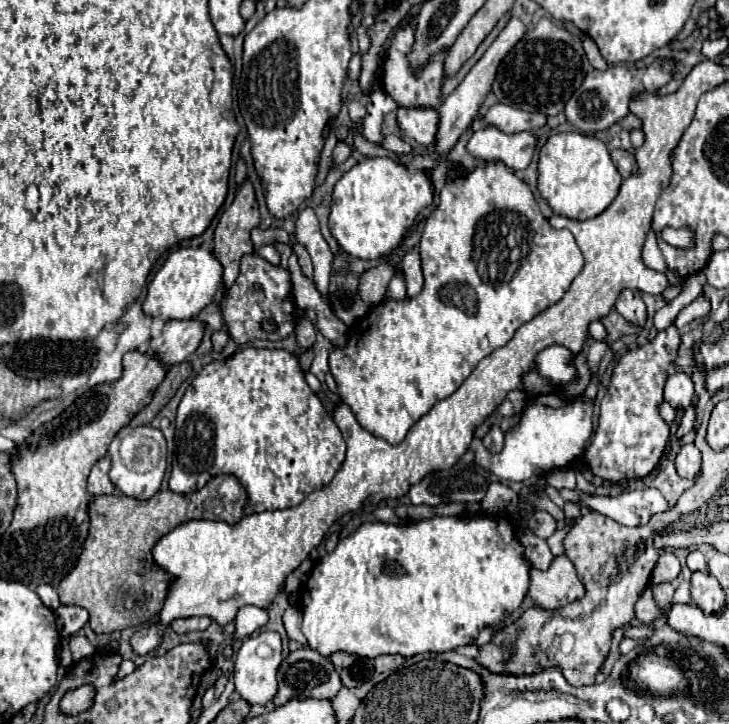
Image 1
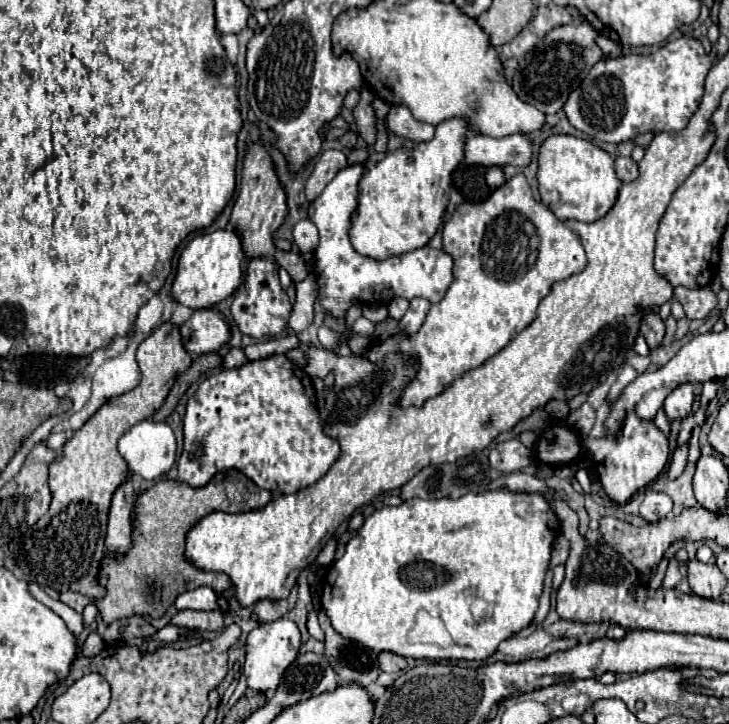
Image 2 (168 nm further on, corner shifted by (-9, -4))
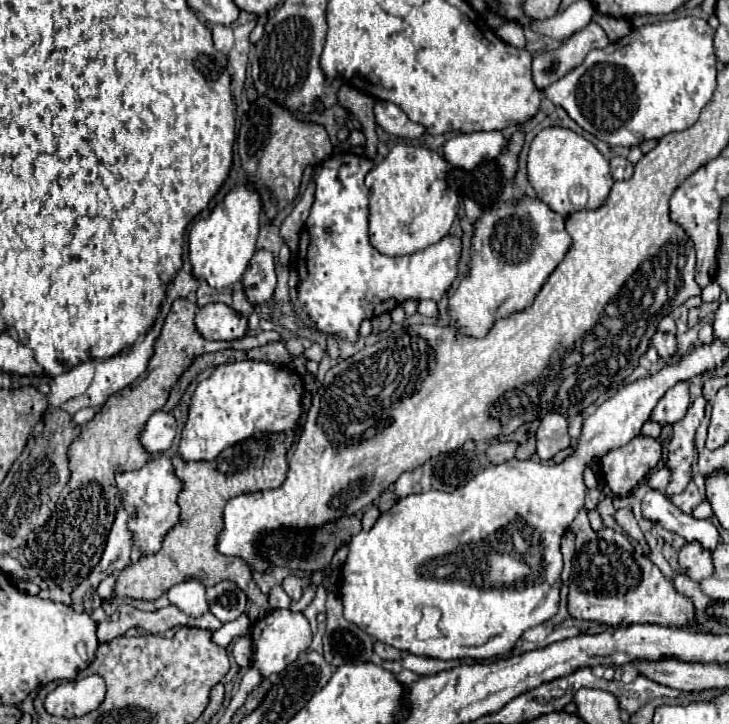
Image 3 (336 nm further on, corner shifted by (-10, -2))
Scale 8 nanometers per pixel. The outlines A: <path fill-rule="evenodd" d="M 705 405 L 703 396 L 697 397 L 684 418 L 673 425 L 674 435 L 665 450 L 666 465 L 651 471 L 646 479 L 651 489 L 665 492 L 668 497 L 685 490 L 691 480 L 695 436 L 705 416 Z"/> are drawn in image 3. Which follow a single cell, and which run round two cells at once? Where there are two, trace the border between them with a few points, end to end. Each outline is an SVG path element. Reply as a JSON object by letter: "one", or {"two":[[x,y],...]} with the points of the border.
{"A":{"two":[[665,466],[671,472],[671,478],[665,491]]}}

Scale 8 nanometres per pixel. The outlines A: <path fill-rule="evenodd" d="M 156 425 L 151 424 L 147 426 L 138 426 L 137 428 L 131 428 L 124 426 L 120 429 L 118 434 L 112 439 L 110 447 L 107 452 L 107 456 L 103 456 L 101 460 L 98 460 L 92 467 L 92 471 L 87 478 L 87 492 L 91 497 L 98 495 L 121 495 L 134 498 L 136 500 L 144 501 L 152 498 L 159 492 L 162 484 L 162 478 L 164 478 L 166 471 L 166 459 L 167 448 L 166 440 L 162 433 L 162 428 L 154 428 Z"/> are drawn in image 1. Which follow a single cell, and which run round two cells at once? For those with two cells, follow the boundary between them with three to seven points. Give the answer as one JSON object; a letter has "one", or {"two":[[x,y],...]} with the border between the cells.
{"A":{"two":[[107,455],[111,460],[108,479],[115,492]]}}

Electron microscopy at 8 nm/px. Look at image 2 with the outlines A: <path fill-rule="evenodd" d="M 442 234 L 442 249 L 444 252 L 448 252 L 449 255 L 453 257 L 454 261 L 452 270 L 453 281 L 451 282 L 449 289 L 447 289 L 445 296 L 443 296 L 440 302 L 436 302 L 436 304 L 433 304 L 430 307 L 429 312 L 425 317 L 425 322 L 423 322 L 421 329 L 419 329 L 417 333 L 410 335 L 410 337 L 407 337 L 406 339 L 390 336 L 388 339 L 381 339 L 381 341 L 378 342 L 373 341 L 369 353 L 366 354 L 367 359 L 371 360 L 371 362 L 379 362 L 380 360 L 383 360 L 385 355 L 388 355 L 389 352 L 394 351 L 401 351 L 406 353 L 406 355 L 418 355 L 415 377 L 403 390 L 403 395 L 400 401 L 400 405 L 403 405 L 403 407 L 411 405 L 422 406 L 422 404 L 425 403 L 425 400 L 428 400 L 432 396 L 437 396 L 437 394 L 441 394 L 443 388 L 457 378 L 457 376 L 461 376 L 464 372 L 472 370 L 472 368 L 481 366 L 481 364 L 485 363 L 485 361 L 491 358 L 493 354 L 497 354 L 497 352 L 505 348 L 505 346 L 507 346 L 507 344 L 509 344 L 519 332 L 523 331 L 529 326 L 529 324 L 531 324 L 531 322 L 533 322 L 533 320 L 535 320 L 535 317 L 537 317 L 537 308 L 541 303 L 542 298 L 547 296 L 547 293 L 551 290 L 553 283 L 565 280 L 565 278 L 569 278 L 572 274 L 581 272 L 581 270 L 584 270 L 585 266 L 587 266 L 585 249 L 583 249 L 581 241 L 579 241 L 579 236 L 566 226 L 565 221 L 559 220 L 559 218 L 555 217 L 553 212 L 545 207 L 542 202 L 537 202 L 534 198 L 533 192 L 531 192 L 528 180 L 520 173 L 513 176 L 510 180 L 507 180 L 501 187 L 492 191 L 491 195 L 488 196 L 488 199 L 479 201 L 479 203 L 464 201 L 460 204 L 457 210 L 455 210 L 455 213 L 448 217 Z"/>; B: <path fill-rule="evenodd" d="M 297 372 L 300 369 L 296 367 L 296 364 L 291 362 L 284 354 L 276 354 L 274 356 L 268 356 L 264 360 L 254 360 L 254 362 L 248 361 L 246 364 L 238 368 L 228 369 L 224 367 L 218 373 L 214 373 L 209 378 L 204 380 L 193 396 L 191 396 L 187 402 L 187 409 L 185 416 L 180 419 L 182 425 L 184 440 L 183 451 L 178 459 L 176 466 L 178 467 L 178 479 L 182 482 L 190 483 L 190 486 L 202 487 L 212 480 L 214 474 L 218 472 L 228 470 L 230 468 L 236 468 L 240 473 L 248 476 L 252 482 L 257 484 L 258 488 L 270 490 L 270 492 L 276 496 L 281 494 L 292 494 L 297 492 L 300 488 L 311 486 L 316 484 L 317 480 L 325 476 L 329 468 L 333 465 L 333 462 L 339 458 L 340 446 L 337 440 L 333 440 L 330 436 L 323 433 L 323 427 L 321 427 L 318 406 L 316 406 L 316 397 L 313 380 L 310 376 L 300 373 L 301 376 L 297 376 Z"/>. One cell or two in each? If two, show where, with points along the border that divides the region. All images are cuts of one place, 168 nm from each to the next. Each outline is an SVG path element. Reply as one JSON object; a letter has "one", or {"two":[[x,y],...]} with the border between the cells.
{"A":"one","B":"one"}

